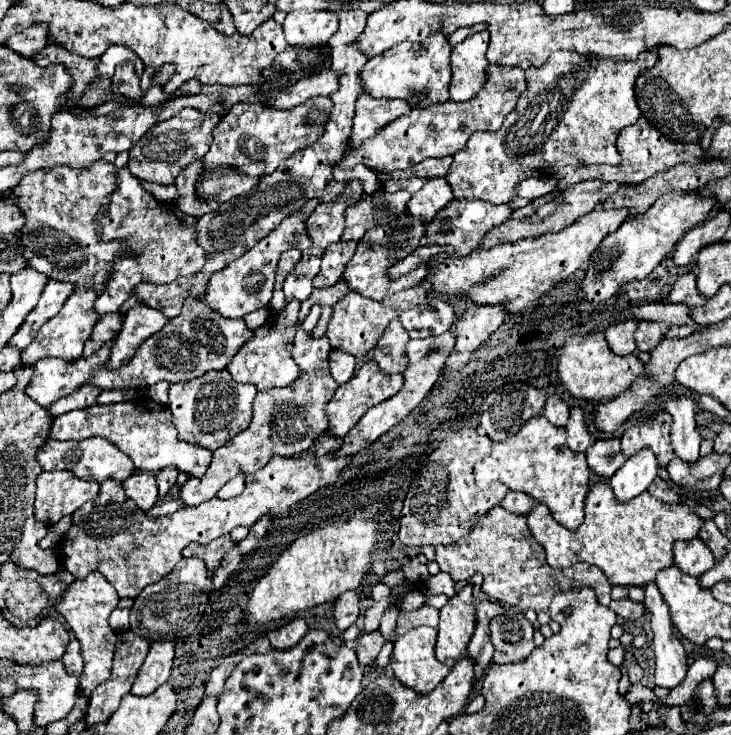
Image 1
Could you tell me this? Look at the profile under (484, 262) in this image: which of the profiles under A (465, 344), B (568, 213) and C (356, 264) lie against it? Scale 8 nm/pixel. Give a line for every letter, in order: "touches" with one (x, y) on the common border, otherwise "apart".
A: touches (487, 304)
B: touches (540, 236)
C: touches (408, 272)

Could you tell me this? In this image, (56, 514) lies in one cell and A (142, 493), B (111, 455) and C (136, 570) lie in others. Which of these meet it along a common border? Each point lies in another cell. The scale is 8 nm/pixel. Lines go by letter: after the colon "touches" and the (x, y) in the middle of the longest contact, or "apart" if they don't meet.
A: apart
B: touches (73, 474)
C: touches (88, 500)

